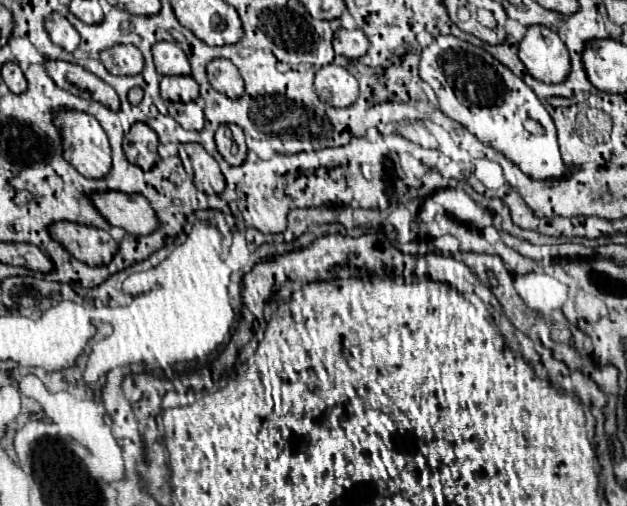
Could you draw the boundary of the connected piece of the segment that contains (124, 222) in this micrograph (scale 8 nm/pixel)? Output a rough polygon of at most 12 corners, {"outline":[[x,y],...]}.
{"outline":[[92,192],[90,202],[110,226],[150,234],[158,226],[140,194]]}

